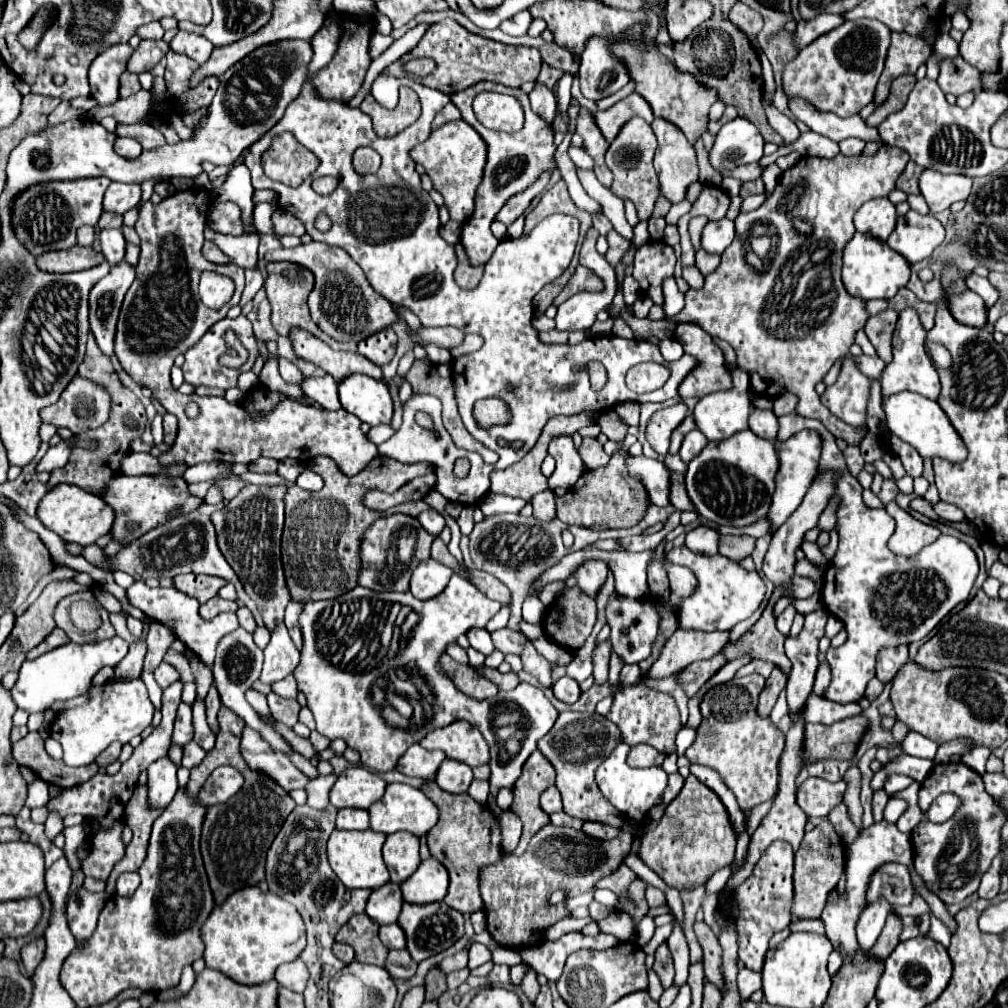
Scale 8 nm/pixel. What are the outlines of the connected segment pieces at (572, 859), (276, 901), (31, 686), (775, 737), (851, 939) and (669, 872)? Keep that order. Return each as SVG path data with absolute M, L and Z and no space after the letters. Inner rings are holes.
M545 826L531 838L523 856L505 854L499 862L479 870L479 890L489 934L503 948L537 946L543 928L559 920L547 910L547 898L555 890L567 890L569 898L591 890L599 878L611 874L623 862L623 856L631 852L631 844L633 832L627 828L621 828L617 838L601 842L585 836L581 830Z
M249 886L231 894L231 898L227 898L221 906L215 906L211 916L203 924L203 942L205 942L203 958L207 962L207 968L219 970L239 984L263 984L273 980L275 970L281 964L299 958L299 954L305 948L305 924L295 906L291 906L289 902L271 892L261 892L257 886Z
M119 636L111 640L101 640L93 644L75 644L67 642L61 648L55 648L35 660L25 660L19 670L19 680L13 686L11 694L17 704L17 708L23 708L27 712L45 712L55 700L71 700L75 696L81 696L91 686L91 678L97 670L103 666L117 666L123 656L127 654L129 646Z
M759 674L733 678L731 682L713 686L699 704L703 722L697 730L697 740L685 752L689 762L719 770L743 810L751 810L775 796L777 760L785 746L781 730L771 718L757 714L757 700L763 686L765 678Z
M887 820L875 822L873 826L865 828L853 844L849 844L849 858L847 858L847 868L845 868L845 892L841 894L837 890L837 898L829 902L821 914L821 920L825 924L825 936L831 940L833 948L839 950L841 958L853 958L857 952L857 938L855 938L855 926L859 920L859 914L863 906L867 906L867 886L871 882L871 876L875 870L881 866L895 862L895 864L905 864L909 866L913 862L913 844L911 844L911 834L903 834L897 830L897 824L891 824Z
M695 776L685 780L679 796L667 806L665 816L659 826L653 830L645 830L641 836L641 828L635 830L635 836L641 840L639 856L643 862L657 872L663 882L671 888L693 890L703 884L713 872L729 866L735 860L735 832L731 828L725 806L717 794L713 794L705 784L701 784Z

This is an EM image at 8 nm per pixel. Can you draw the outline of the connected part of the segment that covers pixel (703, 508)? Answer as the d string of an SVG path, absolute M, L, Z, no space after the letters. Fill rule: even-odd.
M741 430L731 438L709 442L701 454L689 462L685 484L699 516L719 526L747 526L767 514L775 492L777 470L779 458L773 442L755 436L751 430Z

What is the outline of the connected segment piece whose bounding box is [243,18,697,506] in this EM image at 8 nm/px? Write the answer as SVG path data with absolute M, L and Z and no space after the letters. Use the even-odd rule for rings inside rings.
M327 18L325 24L317 30L317 34L311 38L313 58L311 58L311 66L307 68L307 78L303 82L303 90L299 92L299 98L295 98L295 102L287 106L283 118L259 142L255 142L255 146L249 146L243 164L251 170L251 180L255 188L275 190L279 196L279 206L295 214L295 218L299 218L305 224L305 230L313 240L343 248L363 268L369 284L391 304L409 308L413 314L419 316L423 326L457 326L465 334L473 332L483 336L485 342L481 350L455 359L452 365L454 387L457 392L459 414L467 432L475 440L485 444L489 450L495 450L499 454L499 460L497 464L487 466L477 452L467 452L457 448L451 436L447 434L447 430L443 428L440 400L428 394L411 395L411 400L403 408L401 428L395 432L393 438L389 438L379 446L379 454L399 460L403 464L433 462L437 474L435 490L443 494L443 498L447 498L449 502L471 506L489 492L489 474L493 470L507 468L519 462L535 446L549 418L557 414L571 416L589 408L593 408L595 412L605 412L627 400L665 402L669 398L675 398L679 382L683 382L683 378L687 378L687 374L697 364L697 360L691 354L683 354L677 362L669 364L671 378L663 388L647 394L635 394L625 386L625 372L641 362L657 362L667 366L657 344L635 338L627 340L613 334L591 336L581 344L539 342L537 330L531 324L533 296L551 280L561 276L569 266L579 236L579 220L575 216L563 214L559 226L553 224L553 220L549 218L537 224L529 234L523 234L521 238L507 238L499 242L499 252L493 252L485 268L485 278L475 290L461 290L455 284L453 280L453 270L457 266L455 250L439 236L441 224L437 218L437 206L433 204L431 196L421 188L421 178L415 170L415 162L409 158L409 150L429 138L431 122L435 114L451 100L447 94L439 90L431 90L409 78L395 78L387 72L379 72L373 82L373 94L381 106L395 108L399 100L399 88L409 86L417 92L423 108L419 120L407 126L405 130L401 130L397 136L379 138L373 132L371 118L367 114L363 114L359 108L351 108L345 102L319 98L313 86L313 76L321 68L325 68L333 58L337 50L339 34L341 34L339 22L335 18ZM284 131L291 132L307 150L311 150L319 158L317 170L297 188L275 182L267 178L261 170L261 152L269 148L271 133ZM361 144L371 148L381 148L383 162L377 174L363 176L355 172L351 164L351 156ZM327 174L337 176L339 186L333 194L319 196L317 192L313 192L311 180ZM321 210L327 212L329 218L333 220L329 232L319 232L315 226L311 226ZM587 362L601 362L605 366L607 382L603 390L591 390ZM573 366L577 366L579 370L575 372ZM567 386L571 386L571 390L563 390ZM491 396L507 400L513 420L507 426L491 428L487 436L477 436L477 424L471 416L473 404L481 398L491 398ZM418 411L430 415L435 422L435 434L423 430L415 422L415 412ZM501 440L505 442L523 440L525 444L521 450L513 450L509 446L501 446ZM457 458L469 458L471 462L471 472L465 480L453 478L453 464Z

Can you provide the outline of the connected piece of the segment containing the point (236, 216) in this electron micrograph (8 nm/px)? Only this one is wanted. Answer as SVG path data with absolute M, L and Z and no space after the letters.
M213 202L213 230L219 234L231 234L231 236L243 236L245 224L241 218L239 206L233 202Z

